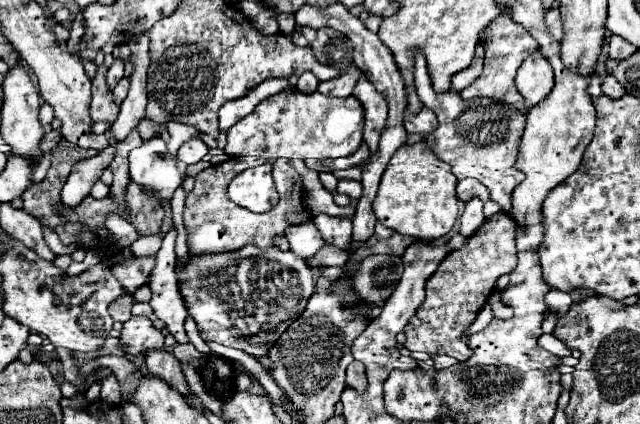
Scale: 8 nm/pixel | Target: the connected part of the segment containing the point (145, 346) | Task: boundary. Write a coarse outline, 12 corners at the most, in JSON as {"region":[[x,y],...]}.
{"region":[[147,316],[123,324],[119,342],[137,356],[163,348],[163,334]]}

